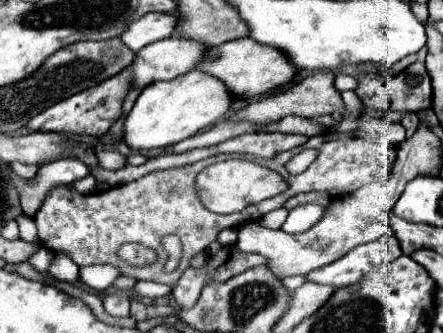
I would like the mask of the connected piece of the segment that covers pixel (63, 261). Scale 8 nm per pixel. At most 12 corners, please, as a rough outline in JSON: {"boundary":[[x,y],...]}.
{"boundary":[[55,252],[49,274],[75,282],[79,266],[63,252]]}

